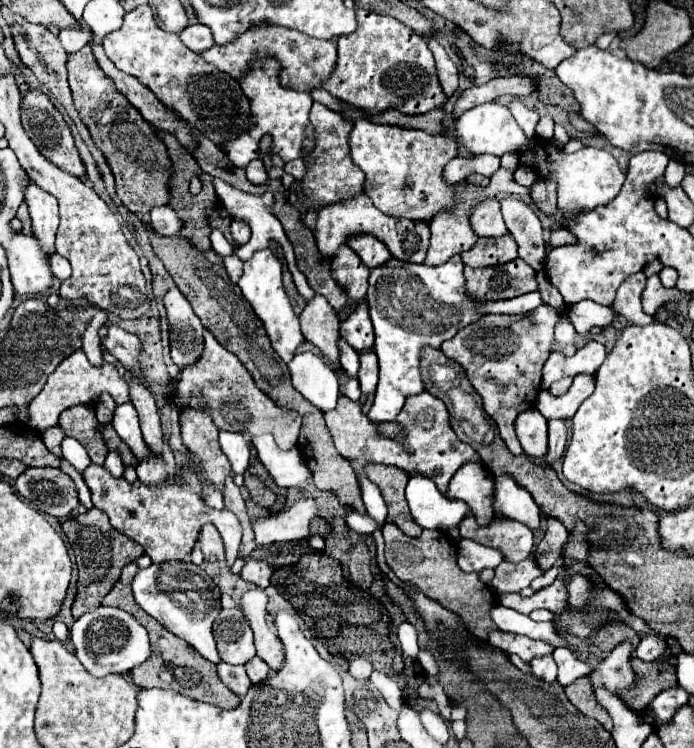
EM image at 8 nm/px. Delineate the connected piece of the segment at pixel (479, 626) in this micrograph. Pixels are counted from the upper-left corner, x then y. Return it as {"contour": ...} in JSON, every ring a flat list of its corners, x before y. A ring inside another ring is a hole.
{"contour":[[391,522,383,524,385,538,385,562,395,572,399,580,415,582,415,586,427,596,437,600,443,608,459,614,467,628,479,640,487,640,489,632,495,630,495,622,491,620,491,610,497,602,495,594,477,578,477,574,467,574,457,564,457,546,439,530,423,530,419,538,411,538,403,534]]}

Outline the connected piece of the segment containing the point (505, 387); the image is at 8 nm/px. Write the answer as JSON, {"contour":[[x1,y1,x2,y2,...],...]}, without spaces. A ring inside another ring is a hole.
{"contour":[[541,304,527,314,489,314,481,316,477,322,459,330,451,340,441,344,443,354,463,366,469,382,483,398,485,412,497,422,499,434,511,454,519,456,523,452,515,436,513,422,517,414,535,406,537,394,541,390,541,370,549,358,553,330,559,320,559,312,547,304]]}

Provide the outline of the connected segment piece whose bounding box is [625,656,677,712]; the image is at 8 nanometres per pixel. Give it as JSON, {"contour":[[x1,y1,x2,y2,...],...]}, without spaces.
{"contour":[[633,656,631,666,637,674,637,680,635,686,625,694,625,698,627,706,635,712,645,710,661,690,677,686,677,670,669,662,643,662]]}

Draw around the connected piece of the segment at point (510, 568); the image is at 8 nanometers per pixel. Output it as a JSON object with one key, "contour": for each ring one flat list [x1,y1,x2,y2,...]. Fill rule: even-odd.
{"contour":[[505,560,499,564,499,568,495,568,495,578,491,580,491,588,499,596,509,592,521,592,521,588,527,588,531,580,537,576,541,576,541,570,533,560,523,560,519,564]]}

